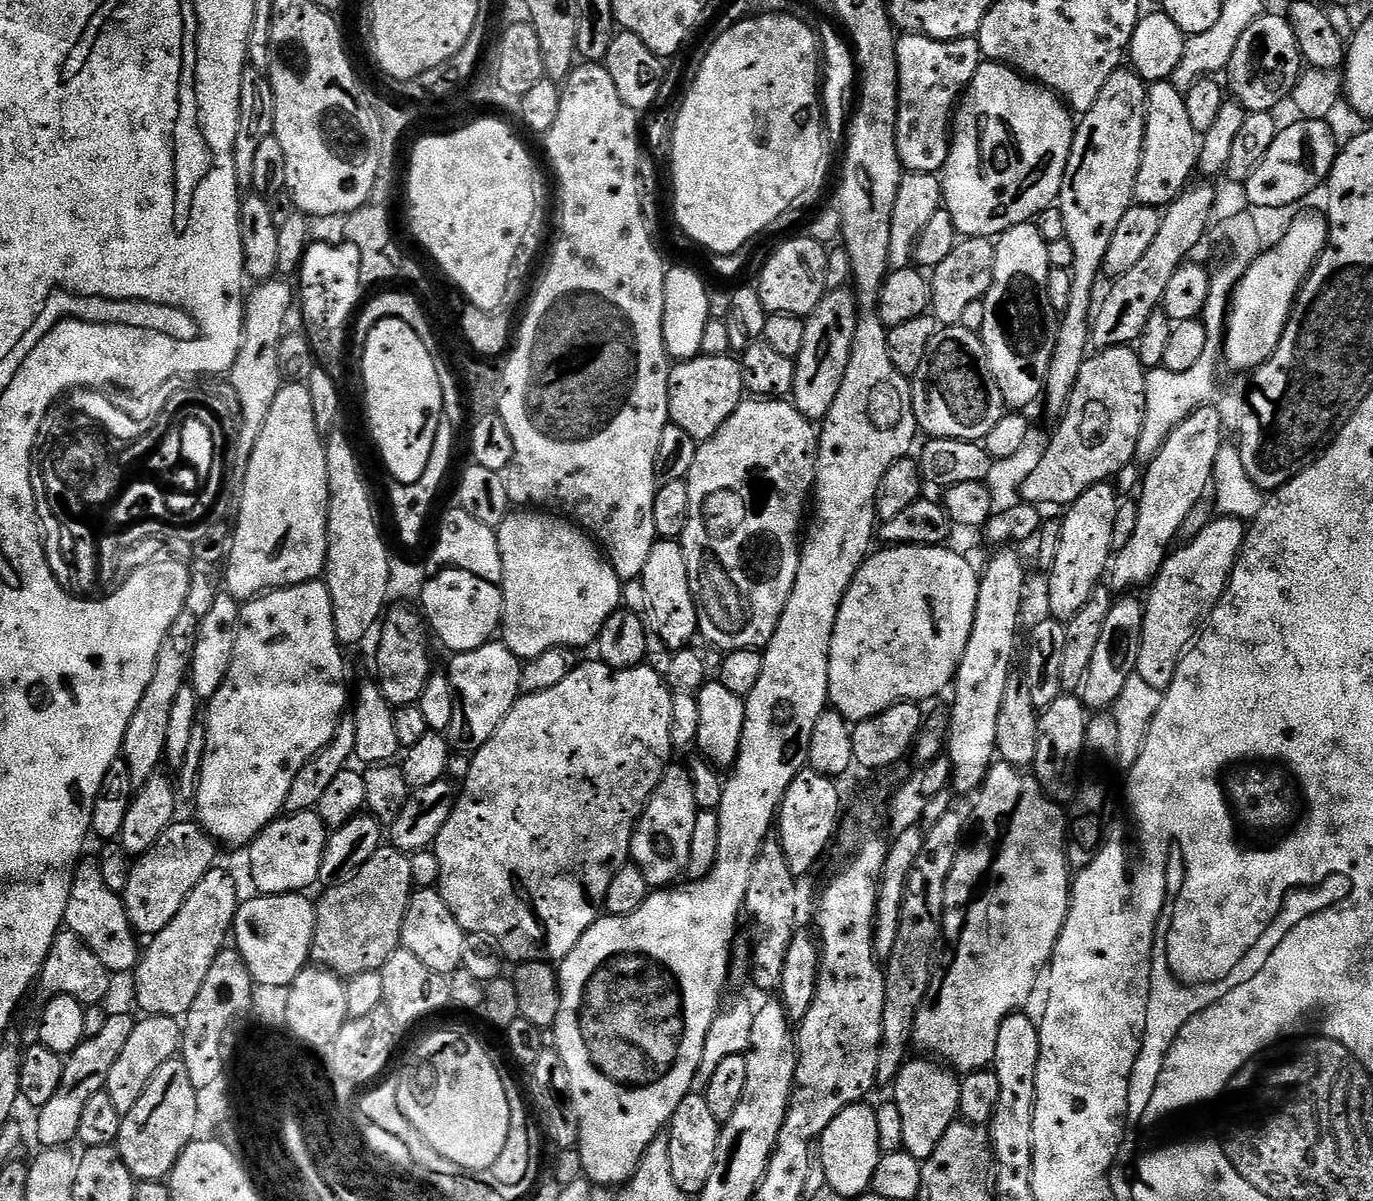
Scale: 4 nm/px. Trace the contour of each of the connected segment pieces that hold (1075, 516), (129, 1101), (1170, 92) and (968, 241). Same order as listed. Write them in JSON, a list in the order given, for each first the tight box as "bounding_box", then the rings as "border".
[{"bounding_box":[1046,483,1121,622],"border":[[[1111,483],[1090,486],[1082,498],[1078,498],[1067,509],[1068,517],[1063,517],[1060,526],[1058,554],[1054,558],[1048,576],[1048,601],[1046,607],[1051,612],[1051,619],[1067,622],[1078,614],[1090,600],[1096,588],[1101,587],[1103,578],[1110,568],[1114,555],[1114,518],[1118,514],[1121,501]]]},{"bounding_box":[106,1015,182,1117],"border":[[[145,1015],[137,1019],[122,1054],[118,1054],[118,1062],[114,1062],[106,1078],[106,1091],[120,1116],[124,1117],[130,1114],[130,1110],[134,1110],[134,1102],[142,1098],[146,1086],[150,1086],[150,1078],[154,1078],[154,1073],[165,1062],[177,1059],[181,1048],[182,1024],[177,1017]]]},{"bounding_box":[1134,82,1200,210],"border":[[[1156,82],[1148,88],[1148,117],[1144,131],[1144,153],[1134,186],[1136,204],[1163,210],[1174,203],[1184,189],[1189,187],[1198,168],[1200,146],[1198,133],[1190,126],[1190,114],[1186,114],[1184,93],[1171,82]]]},{"bounding_box":[930,236,995,325],"border":[[[970,236],[961,239],[950,254],[936,268],[931,269],[932,302],[930,315],[937,325],[959,325],[962,314],[973,302],[984,299],[994,282],[995,243],[987,236]]]}]

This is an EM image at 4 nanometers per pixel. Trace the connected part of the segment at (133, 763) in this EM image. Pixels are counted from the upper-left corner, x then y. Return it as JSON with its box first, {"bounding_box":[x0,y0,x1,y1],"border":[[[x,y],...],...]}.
{"bounding_box":[121,610,200,789],"border":[[[192,610],[184,611],[175,619],[170,633],[163,639],[150,684],[138,704],[138,710],[134,712],[130,720],[130,725],[126,728],[121,757],[127,762],[133,789],[141,788],[150,777],[159,771],[159,764],[163,763],[171,707],[174,706],[174,698],[178,696],[178,691],[188,678],[200,619],[199,613],[194,613]]]}

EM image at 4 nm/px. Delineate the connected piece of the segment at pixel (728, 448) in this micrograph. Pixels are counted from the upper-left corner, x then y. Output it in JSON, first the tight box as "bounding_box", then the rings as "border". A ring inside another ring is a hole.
{"bounding_box":[682,398,820,653],"border":[[[745,398],[739,406],[722,422],[718,434],[703,441],[694,454],[694,466],[690,466],[688,475],[688,489],[690,490],[690,518],[686,522],[686,530],[682,537],[686,566],[690,574],[690,590],[696,599],[698,622],[700,623],[699,635],[705,636],[716,648],[724,648],[725,653],[755,648],[763,650],[770,642],[774,630],[778,630],[778,622],[786,610],[786,602],[794,590],[794,582],[798,578],[800,569],[800,549],[802,547],[802,532],[800,536],[800,523],[804,520],[804,507],[809,507],[810,497],[816,487],[816,457],[820,455],[820,438],[818,428],[813,421],[807,420],[798,411],[795,403],[784,398]],[[711,496],[729,496],[724,508],[728,512],[704,512],[704,500]]]}

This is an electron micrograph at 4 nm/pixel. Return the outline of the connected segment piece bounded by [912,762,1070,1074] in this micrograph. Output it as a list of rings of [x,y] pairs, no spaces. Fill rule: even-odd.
[[[1003,762],[993,763],[992,769],[986,774],[984,783],[980,785],[978,791],[975,793],[974,799],[976,799],[976,805],[972,808],[972,816],[976,819],[976,833],[971,833],[970,839],[961,847],[958,858],[954,858],[954,870],[950,870],[950,878],[946,882],[946,898],[944,899],[944,923],[942,925],[942,936],[946,941],[948,940],[948,948],[952,951],[952,957],[948,960],[948,969],[944,973],[933,975],[930,986],[928,987],[928,993],[926,998],[922,1002],[922,1006],[918,1010],[916,1015],[916,1021],[914,1022],[914,1030],[912,1031],[912,1038],[915,1044],[915,1047],[918,1049],[921,1048],[921,1053],[927,1054],[929,1057],[935,1058],[937,1061],[943,1062],[947,1067],[955,1070],[960,1074],[967,1074],[970,1072],[978,1072],[984,1069],[987,1069],[992,1063],[994,1058],[994,1045],[998,1042],[998,1026],[1002,1026],[1004,1019],[1010,1015],[1012,1012],[1019,1012],[1021,1010],[1027,1009],[1029,1006],[1028,999],[1032,996],[1032,991],[1036,988],[1036,983],[1041,983],[1042,977],[1045,975],[1046,969],[1052,959],[1052,951],[1054,946],[1058,942],[1060,937],[1060,931],[1062,926],[1066,922],[1068,917],[1068,901],[1070,899],[1070,869],[1068,867],[1068,853],[1066,851],[1066,812],[1061,805],[1057,804],[1054,800],[1049,800],[1047,796],[1044,795],[1044,791],[1040,788],[1039,782],[1036,781],[1035,775],[1029,774],[1027,771],[1015,768],[1009,764]]]

